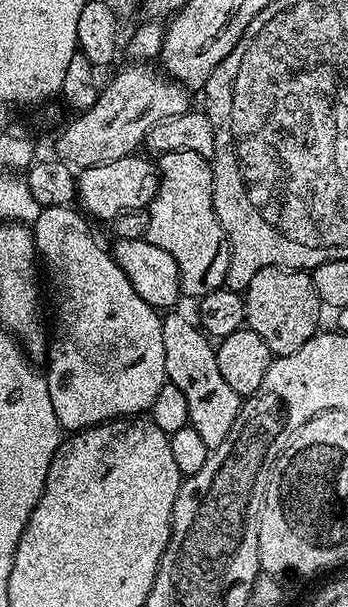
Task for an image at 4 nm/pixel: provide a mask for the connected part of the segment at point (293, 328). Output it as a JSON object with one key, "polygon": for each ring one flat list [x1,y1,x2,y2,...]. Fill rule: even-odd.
{"polygon":[[263,268,254,274,254,278,250,278,242,295,246,327,254,330,254,334,270,346,273,357,289,356,294,354,294,350,302,350,302,346,306,346,308,339,316,335,321,327,322,301,307,271]]}

